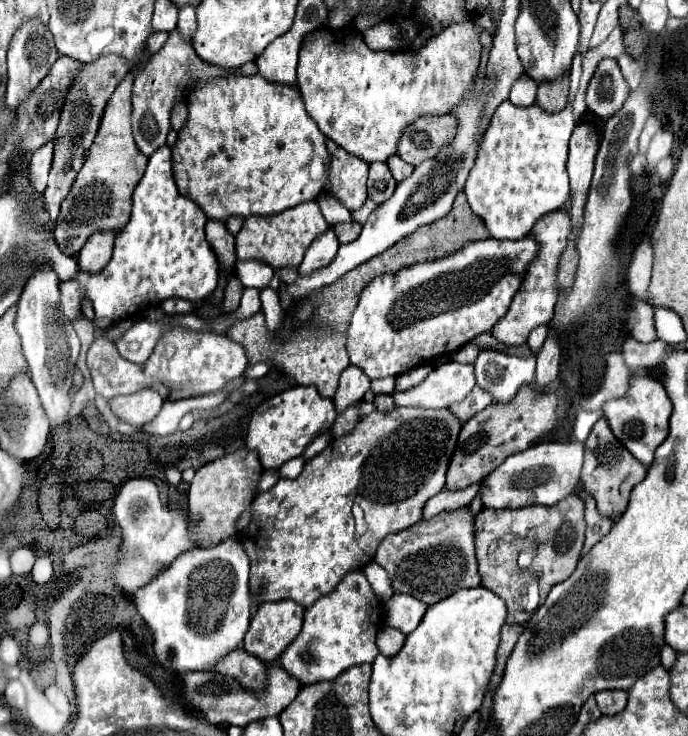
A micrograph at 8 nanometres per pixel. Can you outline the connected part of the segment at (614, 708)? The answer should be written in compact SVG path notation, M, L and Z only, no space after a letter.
M600 691L596 693L596 703L602 715L616 715L626 707L626 691Z

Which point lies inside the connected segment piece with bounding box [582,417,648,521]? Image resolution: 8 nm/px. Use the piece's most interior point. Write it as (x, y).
(609, 474)

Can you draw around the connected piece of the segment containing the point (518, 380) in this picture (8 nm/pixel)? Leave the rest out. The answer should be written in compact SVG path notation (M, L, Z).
M490 349L480 351L478 359L474 361L476 383L484 387L498 405L512 401L522 385L530 385L534 381L534 367L534 357L524 359Z

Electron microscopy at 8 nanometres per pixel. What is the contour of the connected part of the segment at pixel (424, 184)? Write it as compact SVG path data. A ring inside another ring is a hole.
M486 73L476 75L472 85L470 85L470 89L464 93L462 101L452 111L458 117L458 131L456 131L456 139L452 141L452 145L444 147L440 151L438 159L424 161L422 165L418 165L414 169L414 173L408 179L398 183L394 195L388 201L384 201L382 205L378 205L376 211L368 217L368 221L362 227L360 237L356 241L352 241L352 243L340 245L336 259L328 267L318 269L314 273L306 275L306 277L298 277L296 285L288 285L288 293L294 299L310 293L312 289L318 289L318 287L334 283L336 279L340 279L342 275L346 275L354 267L366 263L374 255L384 253L388 247L392 247L396 241L400 241L402 237L410 235L418 227L428 225L428 223L432 223L432 221L436 221L436 219L440 219L440 217L450 213L454 197L464 189L466 177L470 173L470 167L474 163L474 157L476 157L476 151L478 151L478 145L480 145L480 137L484 133L482 129L478 129L478 123L480 123L480 113L484 109L486 93L488 93ZM476 135L478 135L478 139L476 139Z

